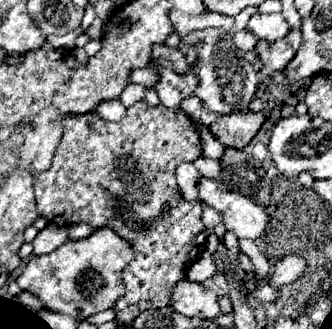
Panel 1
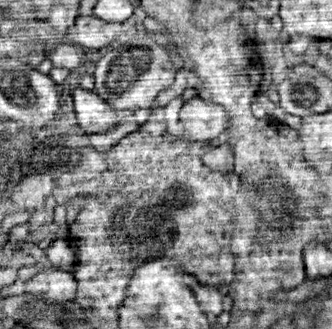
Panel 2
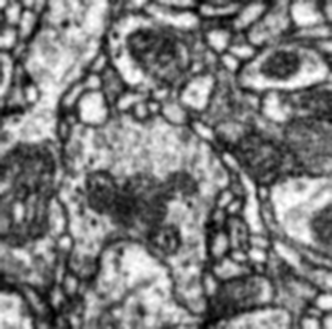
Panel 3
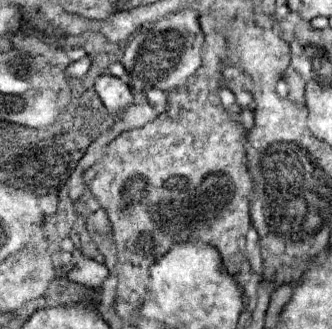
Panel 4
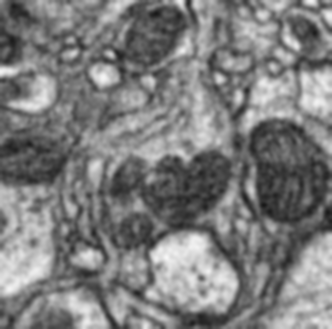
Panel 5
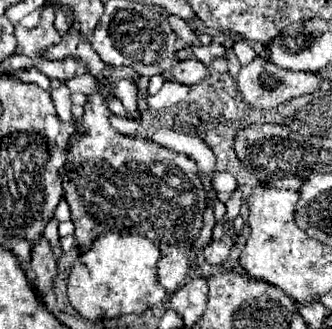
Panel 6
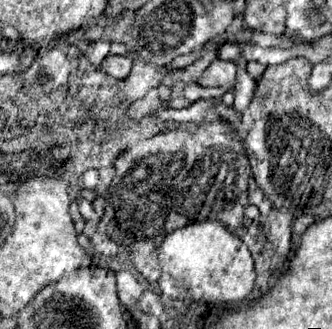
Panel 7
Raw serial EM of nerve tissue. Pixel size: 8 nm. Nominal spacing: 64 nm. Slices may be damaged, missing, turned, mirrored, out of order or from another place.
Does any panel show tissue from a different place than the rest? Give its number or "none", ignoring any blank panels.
none

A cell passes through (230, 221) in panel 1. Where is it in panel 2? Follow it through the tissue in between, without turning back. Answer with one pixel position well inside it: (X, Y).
(31, 193)

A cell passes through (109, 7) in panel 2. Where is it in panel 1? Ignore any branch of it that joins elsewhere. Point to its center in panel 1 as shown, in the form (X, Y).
(271, 28)

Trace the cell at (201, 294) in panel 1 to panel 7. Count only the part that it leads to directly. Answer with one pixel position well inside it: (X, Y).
(102, 245)

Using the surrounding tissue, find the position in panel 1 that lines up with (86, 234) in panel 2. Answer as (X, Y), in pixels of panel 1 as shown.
(186, 238)

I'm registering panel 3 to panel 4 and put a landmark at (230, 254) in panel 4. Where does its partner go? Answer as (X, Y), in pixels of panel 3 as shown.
(88, 256)

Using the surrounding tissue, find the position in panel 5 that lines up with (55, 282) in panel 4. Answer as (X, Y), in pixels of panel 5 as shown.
(52, 267)

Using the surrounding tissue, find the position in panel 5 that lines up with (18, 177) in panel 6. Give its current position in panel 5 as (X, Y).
(283, 168)

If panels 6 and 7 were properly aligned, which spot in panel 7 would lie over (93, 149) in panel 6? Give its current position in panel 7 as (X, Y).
(218, 136)

